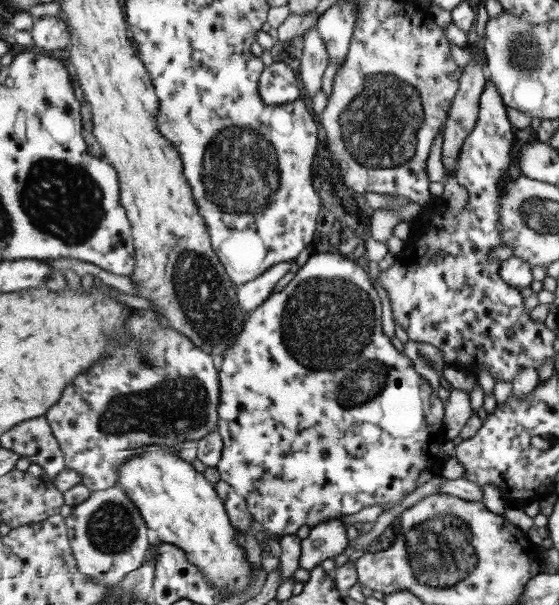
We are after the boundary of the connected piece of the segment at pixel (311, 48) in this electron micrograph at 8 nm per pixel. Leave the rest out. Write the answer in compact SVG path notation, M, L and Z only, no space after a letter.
M314 23L313 27L310 27L304 34L304 53L299 69L303 87L306 88L312 99L323 86L323 74L325 74L329 62L327 45Z

